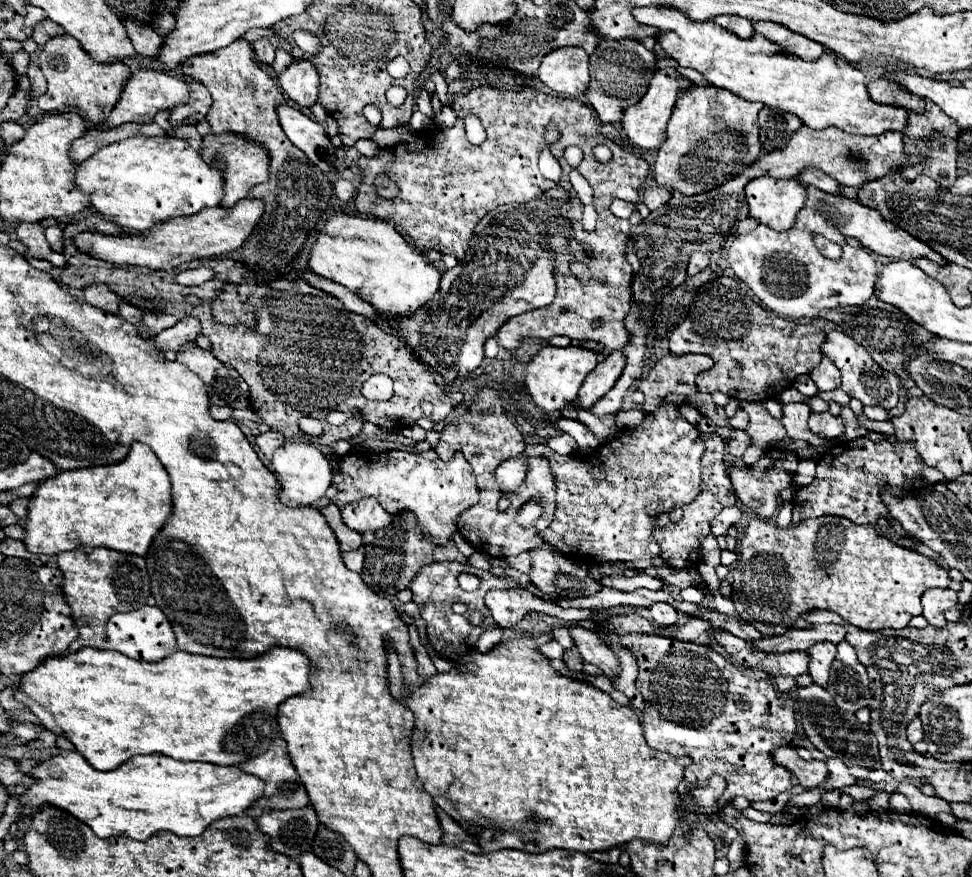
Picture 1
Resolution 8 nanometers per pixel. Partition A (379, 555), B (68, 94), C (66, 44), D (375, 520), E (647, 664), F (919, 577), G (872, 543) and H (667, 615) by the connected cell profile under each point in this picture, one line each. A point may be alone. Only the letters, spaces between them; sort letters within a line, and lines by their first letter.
A
B C
D
E
F G
H

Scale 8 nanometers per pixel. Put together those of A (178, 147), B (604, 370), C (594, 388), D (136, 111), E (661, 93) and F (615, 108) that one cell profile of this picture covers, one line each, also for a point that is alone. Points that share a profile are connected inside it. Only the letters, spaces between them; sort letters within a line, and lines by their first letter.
A
B C
D
E
F

